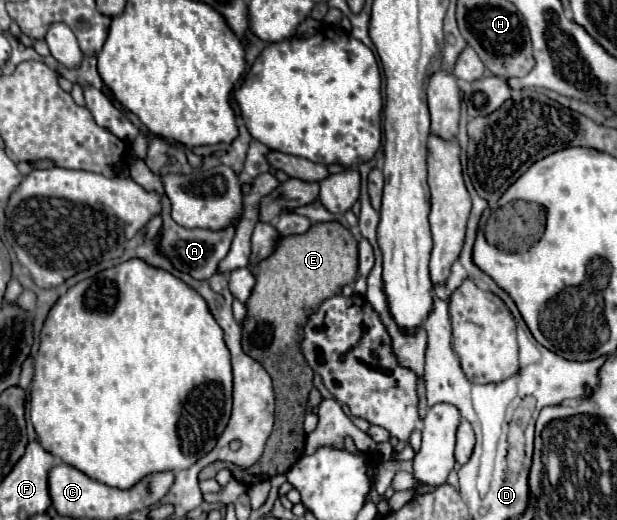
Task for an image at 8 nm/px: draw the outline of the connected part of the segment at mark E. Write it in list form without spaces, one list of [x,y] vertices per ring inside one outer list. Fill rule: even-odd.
[[[336,220],[318,222],[312,224],[304,234],[278,238],[274,252],[250,270],[256,276],[256,286],[246,302],[248,316],[242,322],[242,346],[244,352],[252,354],[252,358],[256,358],[272,376],[276,392],[276,422],[266,442],[264,454],[254,466],[240,470],[234,464],[224,466],[222,462],[212,462],[200,472],[200,480],[214,478],[218,470],[230,468],[236,480],[254,484],[262,478],[286,474],[290,466],[304,454],[306,432],[302,430],[302,422],[314,372],[300,354],[300,334],[304,322],[324,298],[340,294],[346,284],[354,282],[358,274],[358,240],[350,228]]]

